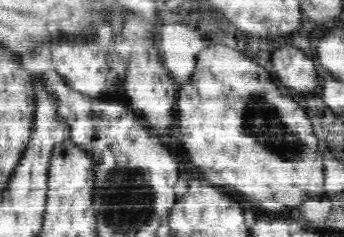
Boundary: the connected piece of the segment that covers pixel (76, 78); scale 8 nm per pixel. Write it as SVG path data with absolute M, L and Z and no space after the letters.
M57 44L51 48L51 63L72 91L96 96L104 90L109 72L102 54L98 44Z

